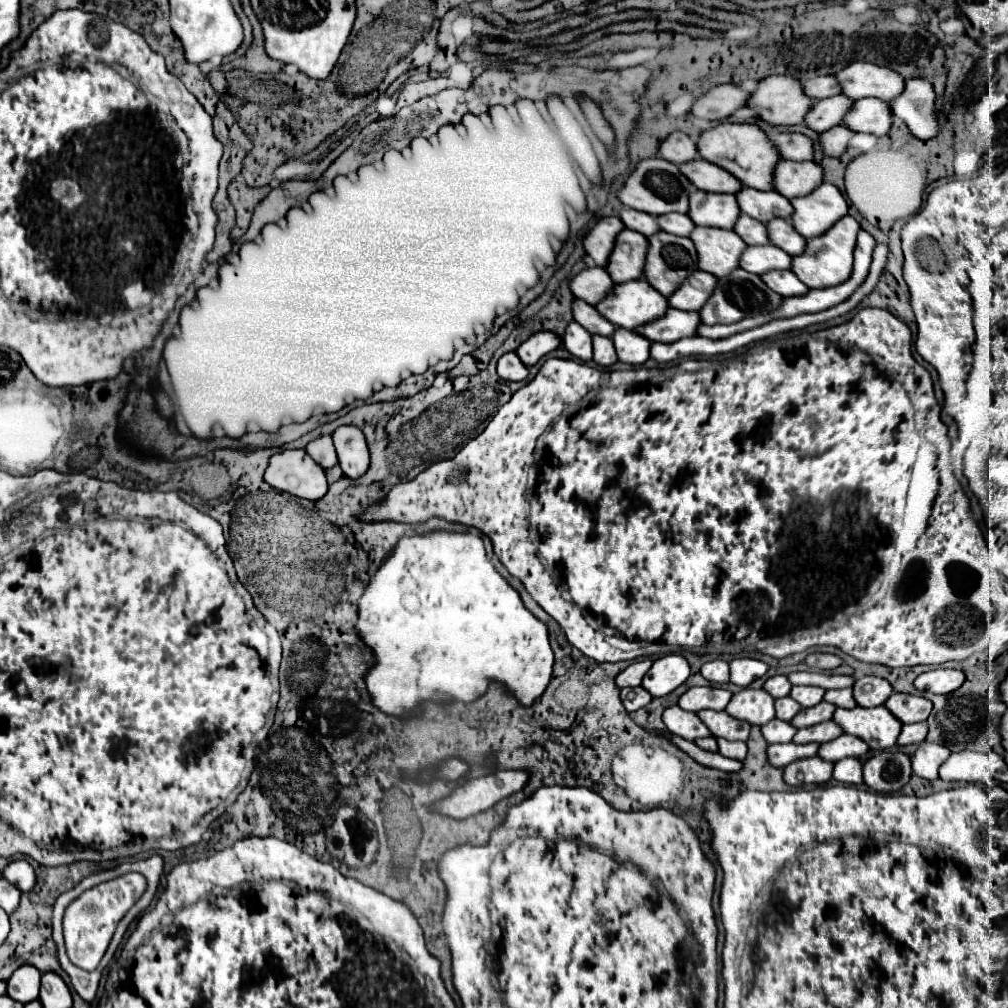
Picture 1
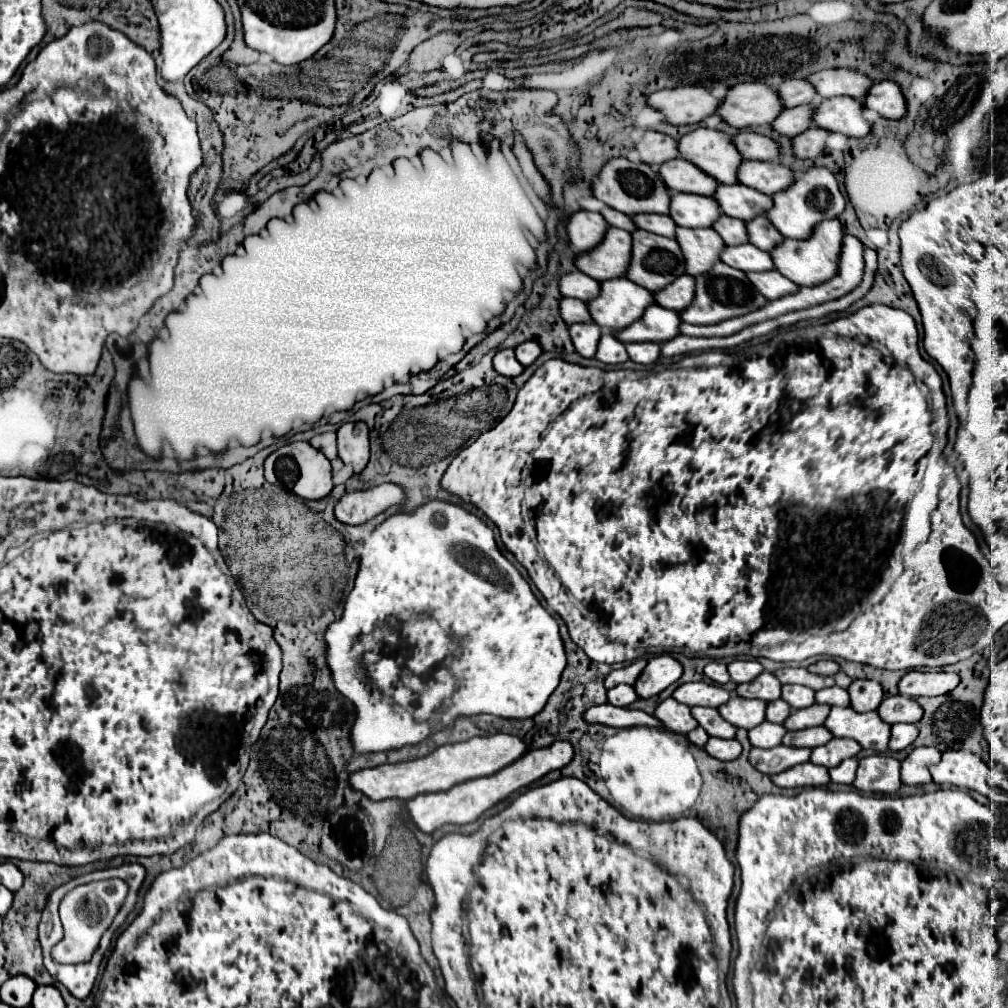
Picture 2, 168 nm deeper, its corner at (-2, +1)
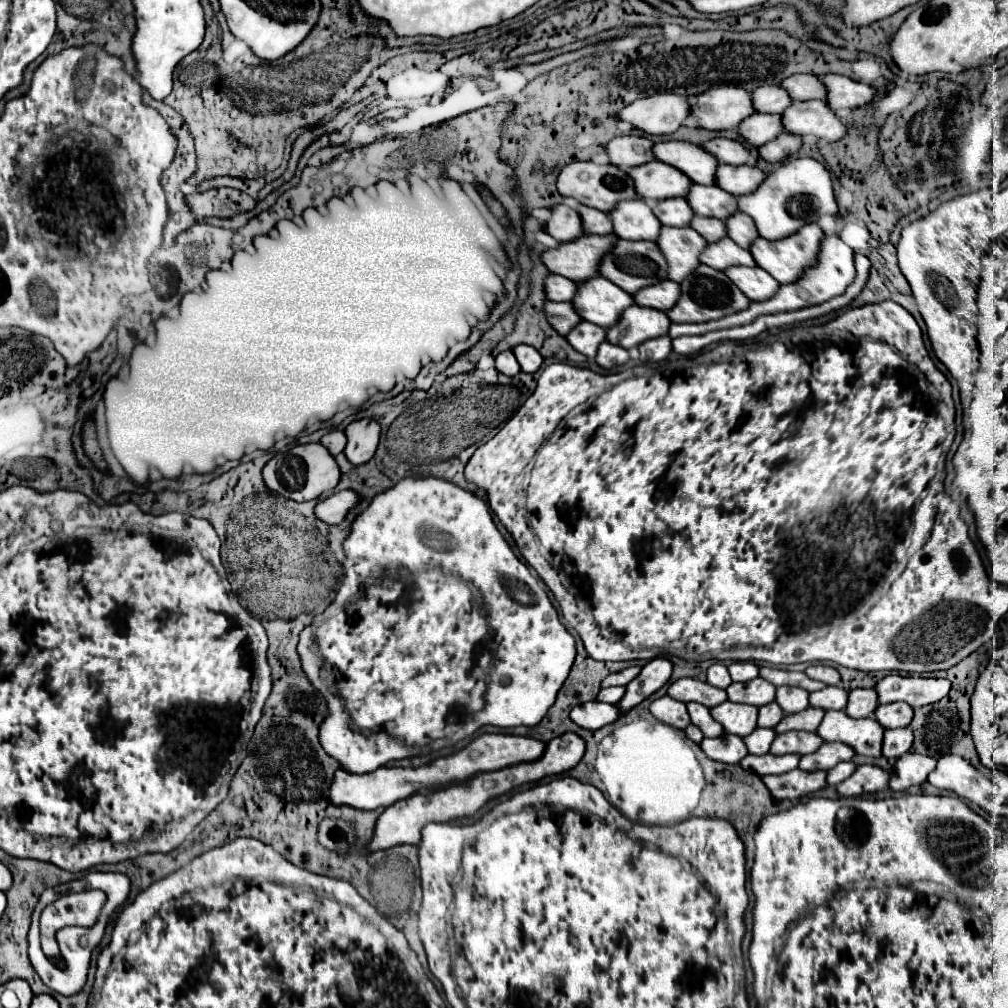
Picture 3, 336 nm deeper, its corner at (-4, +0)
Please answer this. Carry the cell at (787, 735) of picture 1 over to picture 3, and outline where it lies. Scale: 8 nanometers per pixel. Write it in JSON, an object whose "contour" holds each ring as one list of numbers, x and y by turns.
{"contour":[[755,729,747,737,743,737,743,743,747,745,747,751,751,755,765,755,765,753,769,753,773,739,775,739,773,729]]}

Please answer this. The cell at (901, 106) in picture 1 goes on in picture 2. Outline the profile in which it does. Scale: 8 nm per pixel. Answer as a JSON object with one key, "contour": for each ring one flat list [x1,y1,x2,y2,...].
{"contour":[[893,80,875,82,863,104,889,120,903,120,907,116,907,100,901,92,901,86]]}

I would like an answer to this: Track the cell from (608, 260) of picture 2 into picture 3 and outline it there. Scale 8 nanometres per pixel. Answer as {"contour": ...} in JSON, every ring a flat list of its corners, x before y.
{"contour":[[581,235,575,241,559,243,557,249,545,249,541,261,549,273,563,275,571,281,585,281,597,275,601,257,617,241,615,235]]}

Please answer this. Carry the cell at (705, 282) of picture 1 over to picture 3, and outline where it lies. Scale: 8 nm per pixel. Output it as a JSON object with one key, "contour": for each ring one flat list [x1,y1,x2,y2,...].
{"contour":[[663,281,655,283,651,287,643,287,643,291,635,293,635,305,649,307,649,309,659,309,659,311,669,311,679,299,679,283,673,281]]}

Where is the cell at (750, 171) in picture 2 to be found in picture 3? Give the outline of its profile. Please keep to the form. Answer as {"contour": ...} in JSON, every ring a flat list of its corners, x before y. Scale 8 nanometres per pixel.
{"contour":[[719,165,719,171,715,171,715,183,717,187,723,187,723,191,731,195,747,195,759,187,759,183,765,179,765,173,751,165]]}

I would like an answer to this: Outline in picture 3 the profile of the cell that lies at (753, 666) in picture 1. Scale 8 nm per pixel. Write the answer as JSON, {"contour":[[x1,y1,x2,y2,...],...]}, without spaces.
{"contour":[[741,661,741,663,731,663,729,667,729,673,731,673,731,679,733,681,751,681,755,677,759,677,759,667,751,661]]}

